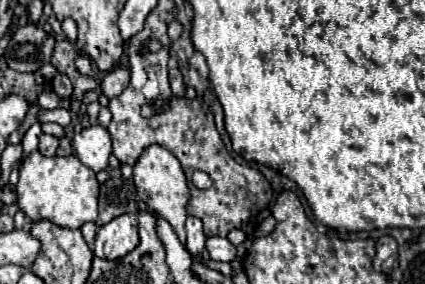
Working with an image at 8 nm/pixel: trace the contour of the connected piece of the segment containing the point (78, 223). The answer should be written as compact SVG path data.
M40 151L30 153L24 159L16 193L18 207L32 221L48 219L66 229L80 229L84 223L94 223L98 219L100 183L96 179L96 173L90 167L82 165L76 155L44 157Z

